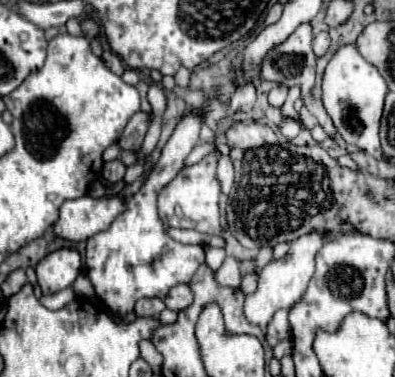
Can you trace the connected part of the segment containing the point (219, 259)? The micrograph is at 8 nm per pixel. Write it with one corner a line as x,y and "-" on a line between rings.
207,246
205,248
205,264
211,268
211,270
217,270
225,260
225,250
223,248
211,248

